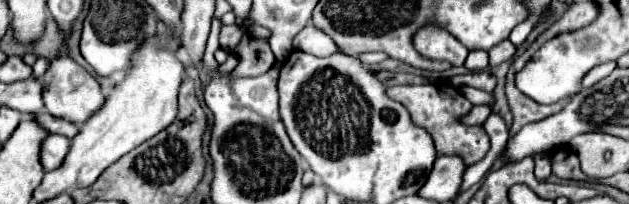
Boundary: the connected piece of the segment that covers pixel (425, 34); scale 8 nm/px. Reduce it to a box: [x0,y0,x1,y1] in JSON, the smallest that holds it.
[414,24,468,66]

